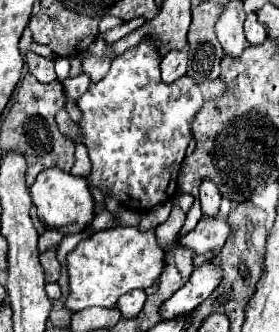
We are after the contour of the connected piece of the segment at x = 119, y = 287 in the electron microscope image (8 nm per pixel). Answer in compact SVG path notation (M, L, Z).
M116 227L108 231L98 231L78 243L68 255L66 255L66 267L68 267L68 285L70 293L66 297L66 307L70 311L82 311L86 307L114 307L118 297L132 289L148 289L154 281L158 281L162 269L164 269L164 253L156 243L154 231L142 233L138 227Z

